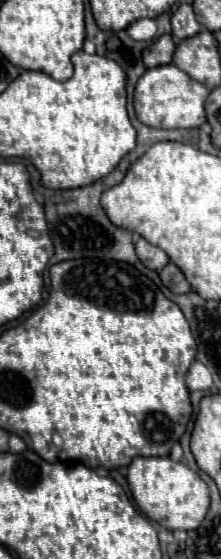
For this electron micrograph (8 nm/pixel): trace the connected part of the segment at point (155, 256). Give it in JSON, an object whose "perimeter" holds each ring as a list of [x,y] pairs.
{"perimeter":[[[140,238],[138,242],[136,242],[136,256],[140,258],[140,262],[146,266],[146,268],[150,268],[150,270],[162,270],[168,262],[170,262],[170,258],[168,258],[168,254],[164,252],[164,250],[160,250],[158,246],[152,246],[150,242],[146,242],[144,238]]]}

